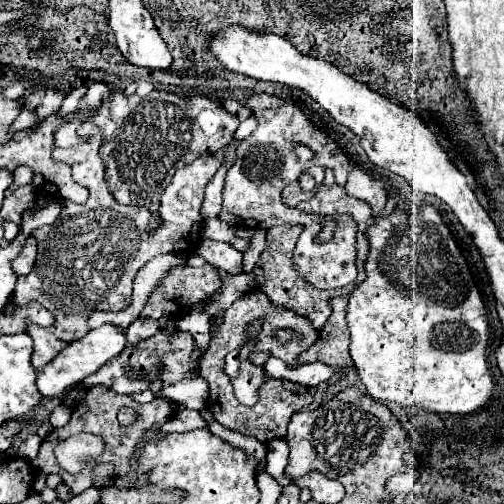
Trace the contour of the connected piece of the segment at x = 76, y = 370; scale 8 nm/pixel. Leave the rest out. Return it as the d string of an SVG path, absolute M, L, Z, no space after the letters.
M105 324L101 328L91 330L89 334L85 334L83 338L71 342L69 346L65 346L39 374L37 374L37 390L41 392L41 396L47 398L59 398L65 390L69 390L71 386L83 382L83 378L87 378L89 374L95 374L105 362L109 362L111 358L119 356L119 352L125 348L125 334L117 330L117 326L113 324Z

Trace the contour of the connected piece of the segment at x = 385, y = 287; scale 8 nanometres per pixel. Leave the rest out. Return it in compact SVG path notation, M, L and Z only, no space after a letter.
M427 208L427 212L417 212L417 216L397 212L395 216L377 218L367 228L367 240L367 278L355 288L347 304L347 324L351 330L349 354L367 392L377 402L413 406L439 416L479 412L493 398L495 390L487 364L487 314L469 264L439 212Z

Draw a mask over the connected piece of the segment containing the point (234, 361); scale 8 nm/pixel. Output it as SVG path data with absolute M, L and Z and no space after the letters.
M238 350L230 351L225 357L224 364L225 372L230 378L237 376L240 366L239 359L233 356L238 356Z

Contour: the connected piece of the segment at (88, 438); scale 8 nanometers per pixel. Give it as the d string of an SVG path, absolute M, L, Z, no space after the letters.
M73 434L55 446L57 464L67 472L79 472L87 458L103 452L103 440L93 434Z

